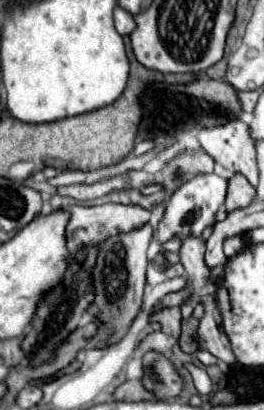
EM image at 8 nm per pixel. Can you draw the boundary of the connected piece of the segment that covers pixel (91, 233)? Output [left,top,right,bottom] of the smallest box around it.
[65,204,149,252]

